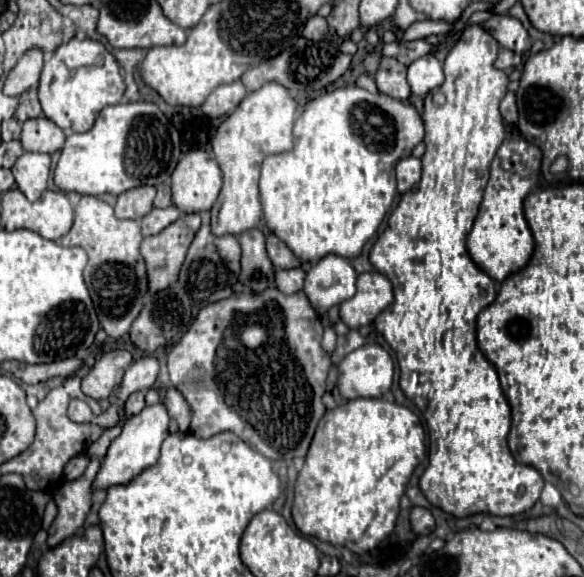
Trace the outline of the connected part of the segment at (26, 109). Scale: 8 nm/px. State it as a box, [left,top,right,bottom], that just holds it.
[16,88,42,122]

